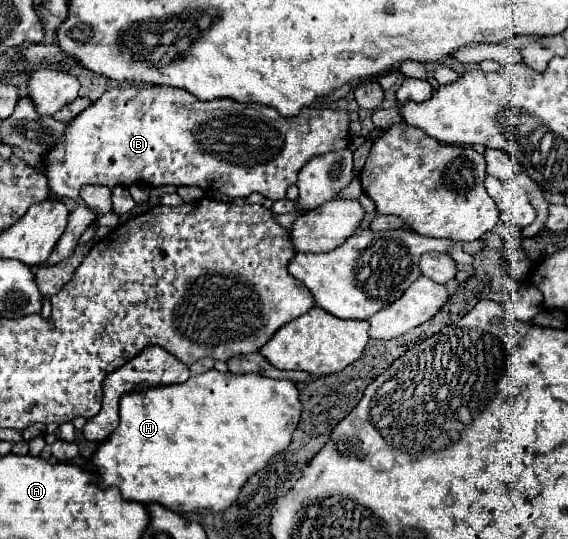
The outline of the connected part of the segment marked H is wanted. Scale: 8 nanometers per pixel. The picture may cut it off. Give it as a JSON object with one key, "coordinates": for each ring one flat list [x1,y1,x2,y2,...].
{"coordinates":[[209,370,201,376,191,376,183,384,155,386,123,394,119,426,99,444,97,452,91,456,91,464,97,480,105,486,119,488,125,500,141,504,157,502,177,514,201,510,221,512,237,500,241,486,259,472,273,454,279,454,289,446,299,416,299,390,291,380]]}

